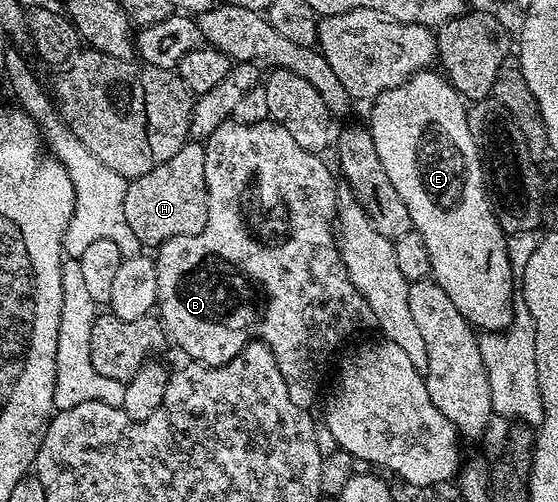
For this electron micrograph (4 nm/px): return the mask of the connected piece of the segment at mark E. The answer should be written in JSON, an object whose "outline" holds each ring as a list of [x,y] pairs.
{"outline":[[[429,69],[422,70],[419,74],[413,74],[408,81],[396,88],[383,90],[377,98],[373,99],[371,106],[374,107],[370,110],[368,129],[372,136],[372,144],[376,144],[376,156],[380,156],[380,164],[384,164],[384,172],[388,172],[388,180],[392,180],[392,188],[396,188],[396,192],[400,192],[400,200],[404,200],[404,204],[408,204],[408,216],[412,216],[414,229],[424,240],[426,255],[430,257],[430,273],[433,282],[446,293],[448,300],[456,308],[456,312],[460,312],[460,316],[466,319],[475,331],[501,332],[505,330],[513,320],[516,309],[515,303],[510,303],[513,298],[516,298],[516,279],[512,272],[512,264],[508,260],[508,248],[506,247],[508,235],[500,228],[494,215],[494,209],[490,207],[490,196],[486,193],[484,185],[484,162],[478,153],[478,146],[472,140],[472,132],[468,132],[466,120],[468,110],[464,105],[462,95],[450,87],[450,83],[441,73]]]}

